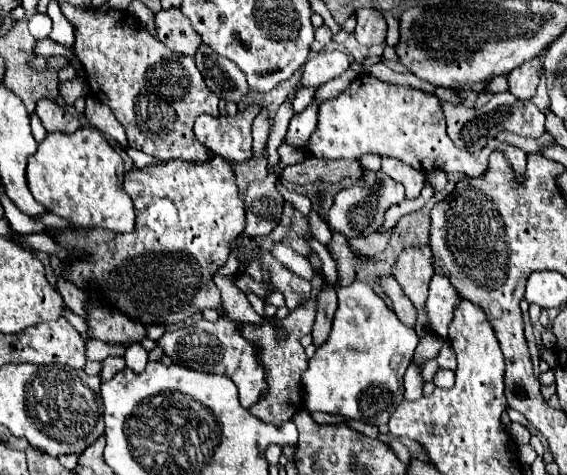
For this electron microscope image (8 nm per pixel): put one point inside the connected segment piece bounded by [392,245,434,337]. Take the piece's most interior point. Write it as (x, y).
(413, 269)

